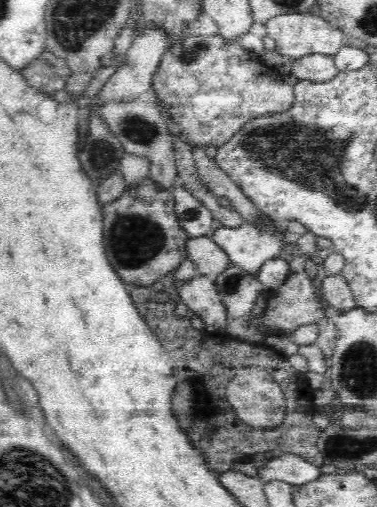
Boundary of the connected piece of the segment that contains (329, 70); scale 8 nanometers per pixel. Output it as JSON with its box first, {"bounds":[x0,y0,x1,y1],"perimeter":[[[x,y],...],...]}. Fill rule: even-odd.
{"bounds":[291,54,339,82],"perimeter":[[[309,54],[291,61],[291,74],[310,82],[326,82],[335,78],[339,70],[333,55]]]}

